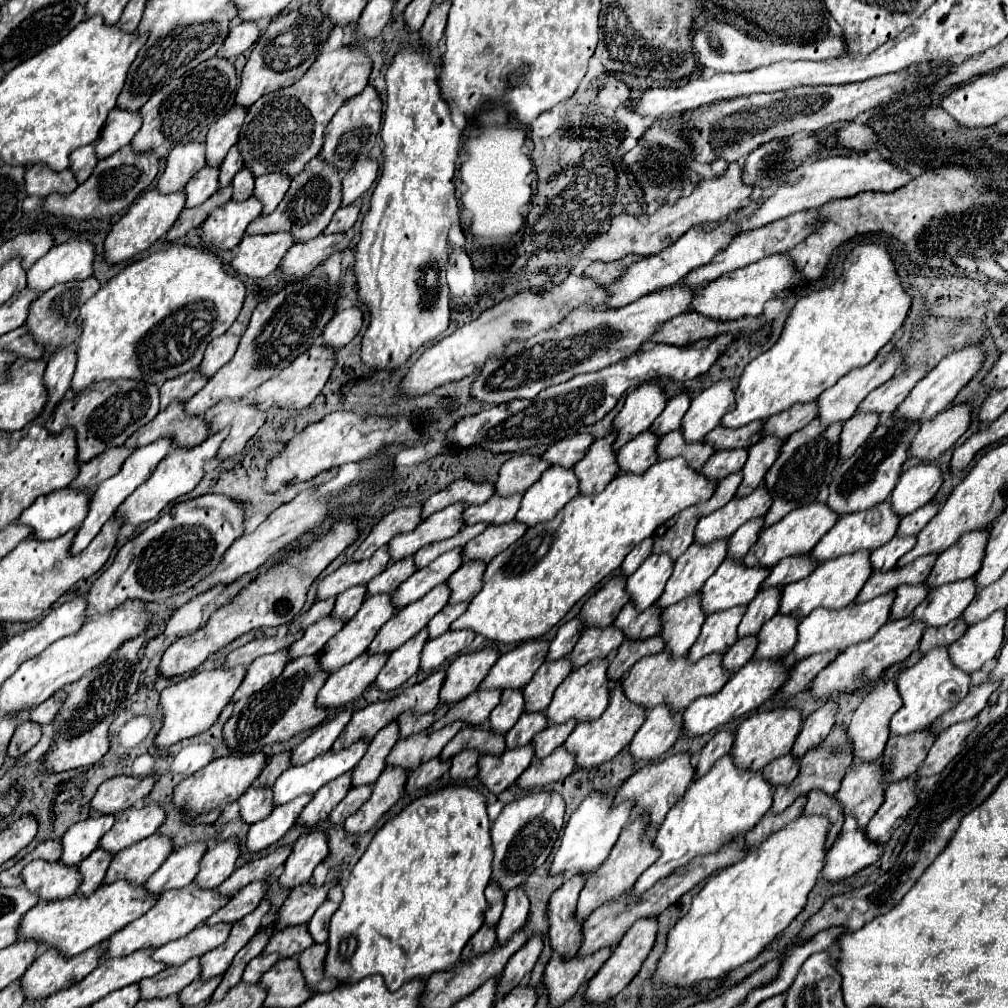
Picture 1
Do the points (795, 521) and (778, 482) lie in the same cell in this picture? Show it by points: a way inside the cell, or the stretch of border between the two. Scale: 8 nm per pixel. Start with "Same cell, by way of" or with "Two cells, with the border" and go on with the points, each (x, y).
Two cells, with the border (761, 531), (780, 522), (792, 510), (814, 503)

